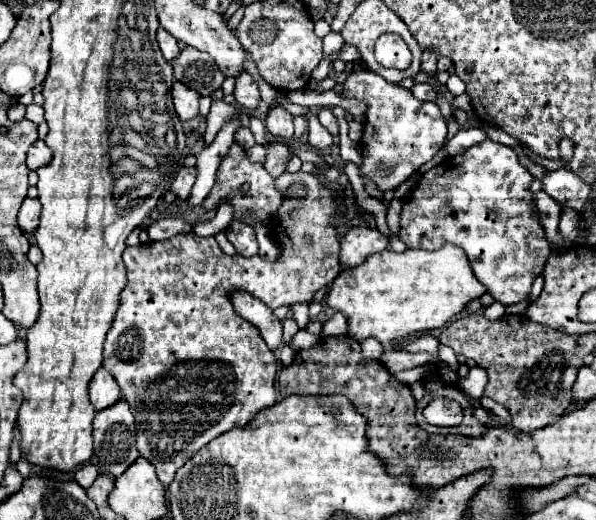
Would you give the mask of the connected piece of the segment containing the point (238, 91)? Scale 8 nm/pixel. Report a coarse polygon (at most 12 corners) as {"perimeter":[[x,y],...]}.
{"perimeter":[[244,71],[236,79],[234,97],[244,109],[260,105],[260,89]]}

